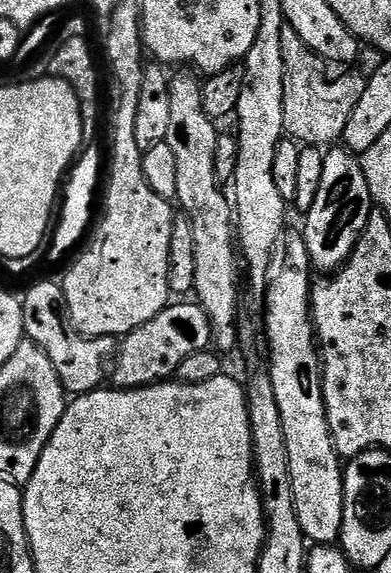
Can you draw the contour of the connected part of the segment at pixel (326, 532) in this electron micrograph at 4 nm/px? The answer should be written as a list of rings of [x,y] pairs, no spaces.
[[[287,232],[274,250],[270,264],[270,285],[264,298],[264,341],[270,344],[268,368],[272,387],[276,387],[276,407],[280,407],[280,419],[284,423],[284,443],[288,443],[288,471],[292,471],[300,531],[314,545],[333,545],[341,538],[344,523],[344,461],[338,456],[326,418],[322,354],[310,303],[310,273],[312,266],[305,236],[301,232]]]

